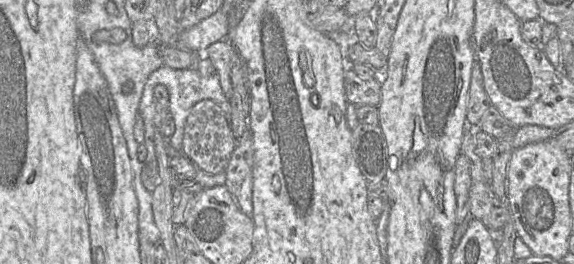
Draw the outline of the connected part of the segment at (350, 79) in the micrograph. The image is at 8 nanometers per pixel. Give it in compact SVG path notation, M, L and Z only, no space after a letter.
M352 70L344 73L345 95L348 103L355 106L378 107L381 102L381 84L376 79L363 79Z

